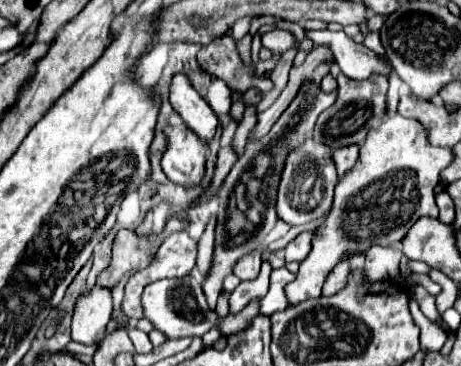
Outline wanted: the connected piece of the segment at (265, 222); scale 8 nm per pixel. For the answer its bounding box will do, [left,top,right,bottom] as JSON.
[203,83,337,309]

